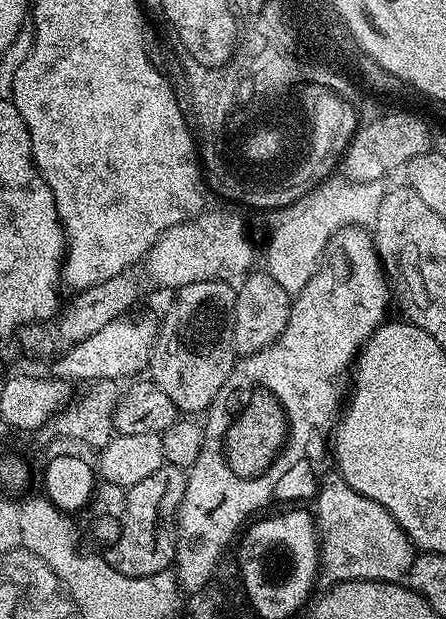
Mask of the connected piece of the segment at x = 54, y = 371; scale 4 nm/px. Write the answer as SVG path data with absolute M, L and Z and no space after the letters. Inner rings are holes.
M139 316L136 320L127 320L131 318L120 318L109 322L109 326L105 326L101 330L97 330L97 334L93 334L89 338L85 338L79 344L73 344L66 352L54 357L55 365L52 366L50 375L56 380L66 380L68 382L76 382L75 380L87 380L83 382L94 382L96 380L114 380L122 381L122 376L131 376L134 372L139 372L148 367L151 359L151 348L155 345L155 337L157 335L156 321L151 321L147 316Z

